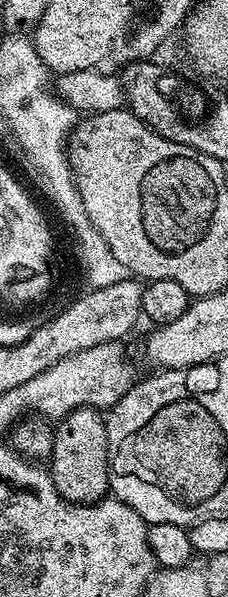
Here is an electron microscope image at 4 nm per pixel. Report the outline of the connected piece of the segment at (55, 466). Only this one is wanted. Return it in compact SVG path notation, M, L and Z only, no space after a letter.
M79 407L55 424L50 474L54 489L71 503L96 503L109 494L108 425L97 408Z

